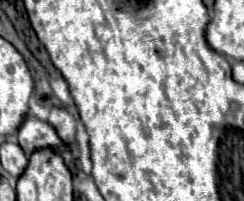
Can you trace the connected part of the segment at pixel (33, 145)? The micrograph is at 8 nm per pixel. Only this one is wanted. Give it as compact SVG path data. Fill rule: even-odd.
M26 116L18 128L18 144L26 156L30 156L36 148L52 146L58 152L66 150L66 144L56 136L56 130L34 116Z

